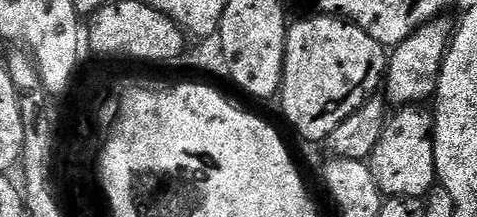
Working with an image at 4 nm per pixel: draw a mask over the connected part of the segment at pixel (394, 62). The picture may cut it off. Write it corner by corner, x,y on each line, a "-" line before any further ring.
445,17
432,19
427,25
415,29
415,33
407,37
407,41
392,48
383,80
383,95
390,104
421,105
426,102
424,99
432,100
436,96
437,78
455,30
454,24
452,22
449,24
447,20
448,18

